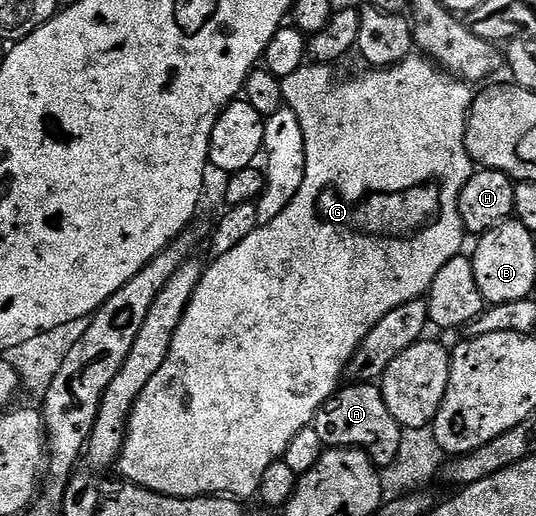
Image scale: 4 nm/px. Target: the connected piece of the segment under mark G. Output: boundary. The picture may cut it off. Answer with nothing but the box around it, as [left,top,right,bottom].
[117,54,473,498]

